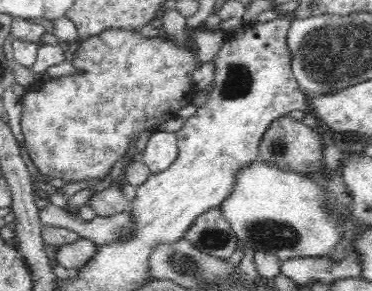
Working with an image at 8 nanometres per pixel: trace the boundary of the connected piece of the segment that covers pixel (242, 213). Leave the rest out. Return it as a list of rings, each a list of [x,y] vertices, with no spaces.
[[[258,161],[237,178],[236,189],[220,203],[220,210],[240,245],[250,245],[255,252],[271,252],[281,260],[328,258],[349,228],[349,212],[339,208],[332,193],[311,177]]]

